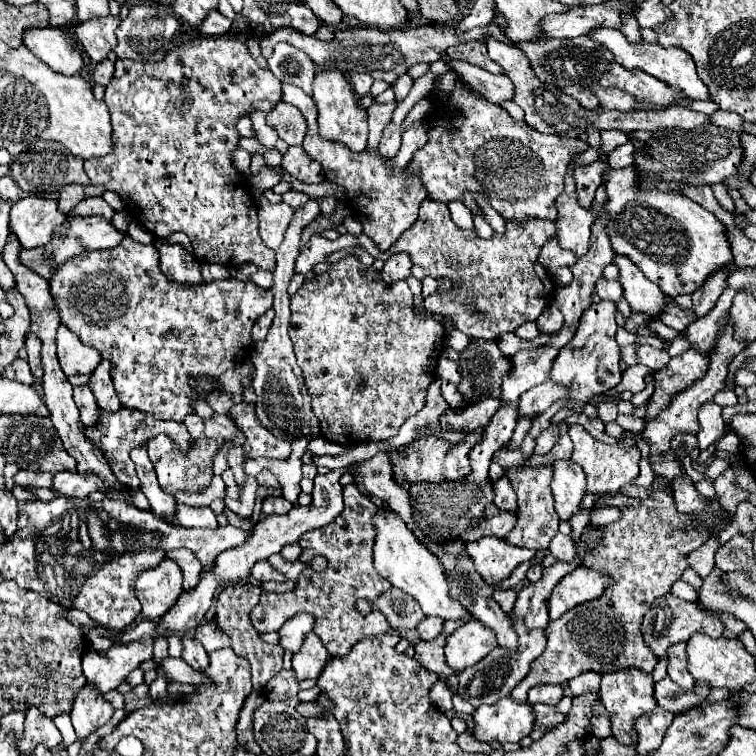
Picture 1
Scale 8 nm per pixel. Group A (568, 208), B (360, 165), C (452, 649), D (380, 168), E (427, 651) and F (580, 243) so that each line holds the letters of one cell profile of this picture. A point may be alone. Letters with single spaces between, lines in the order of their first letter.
A F
B D
C
E

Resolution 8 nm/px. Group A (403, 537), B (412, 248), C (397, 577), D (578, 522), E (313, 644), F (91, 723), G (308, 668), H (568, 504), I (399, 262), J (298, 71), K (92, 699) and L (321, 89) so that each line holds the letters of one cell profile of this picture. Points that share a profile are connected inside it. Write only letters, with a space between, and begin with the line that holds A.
A C
B
D
E G
F K
H
I
J
L

